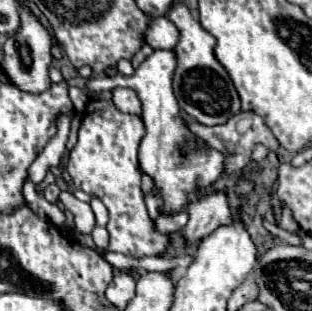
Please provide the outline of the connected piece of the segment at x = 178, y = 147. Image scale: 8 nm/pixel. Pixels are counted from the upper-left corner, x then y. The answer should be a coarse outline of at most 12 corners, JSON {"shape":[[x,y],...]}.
{"shape":[[173,50],[133,76],[89,78],[89,96],[127,86],[143,104],[139,164],[165,214],[215,184],[223,154],[193,136],[171,86]]}

